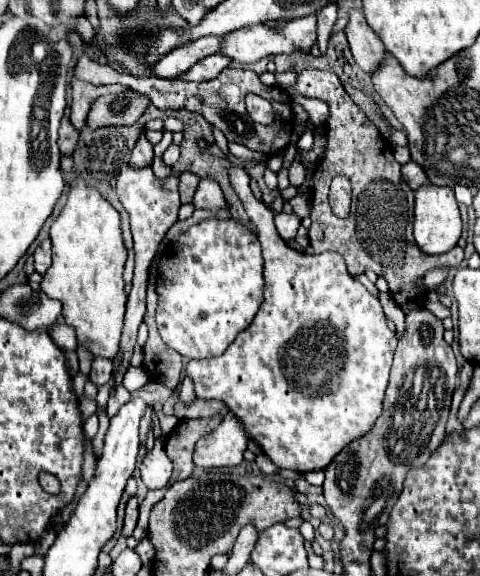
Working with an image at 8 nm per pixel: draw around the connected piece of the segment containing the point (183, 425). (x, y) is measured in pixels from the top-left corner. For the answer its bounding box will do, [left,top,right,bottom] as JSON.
[166,416,222,482]

